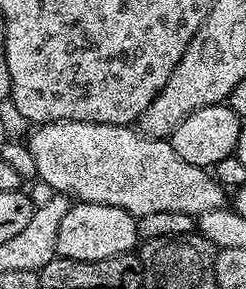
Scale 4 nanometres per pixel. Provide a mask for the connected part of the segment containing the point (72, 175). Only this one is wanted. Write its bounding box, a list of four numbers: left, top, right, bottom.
[26,121,228,217]

